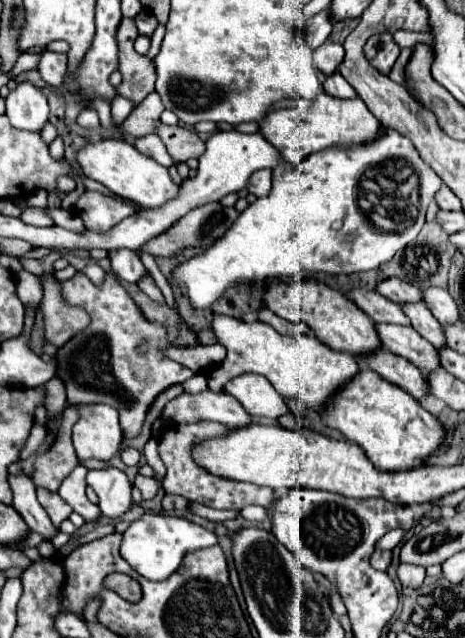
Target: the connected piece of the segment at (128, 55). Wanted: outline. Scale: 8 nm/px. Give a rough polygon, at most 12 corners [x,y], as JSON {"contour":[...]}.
{"contour":[[121,19],[117,31],[117,95],[135,107],[155,91],[155,67],[135,53],[137,27]]}

